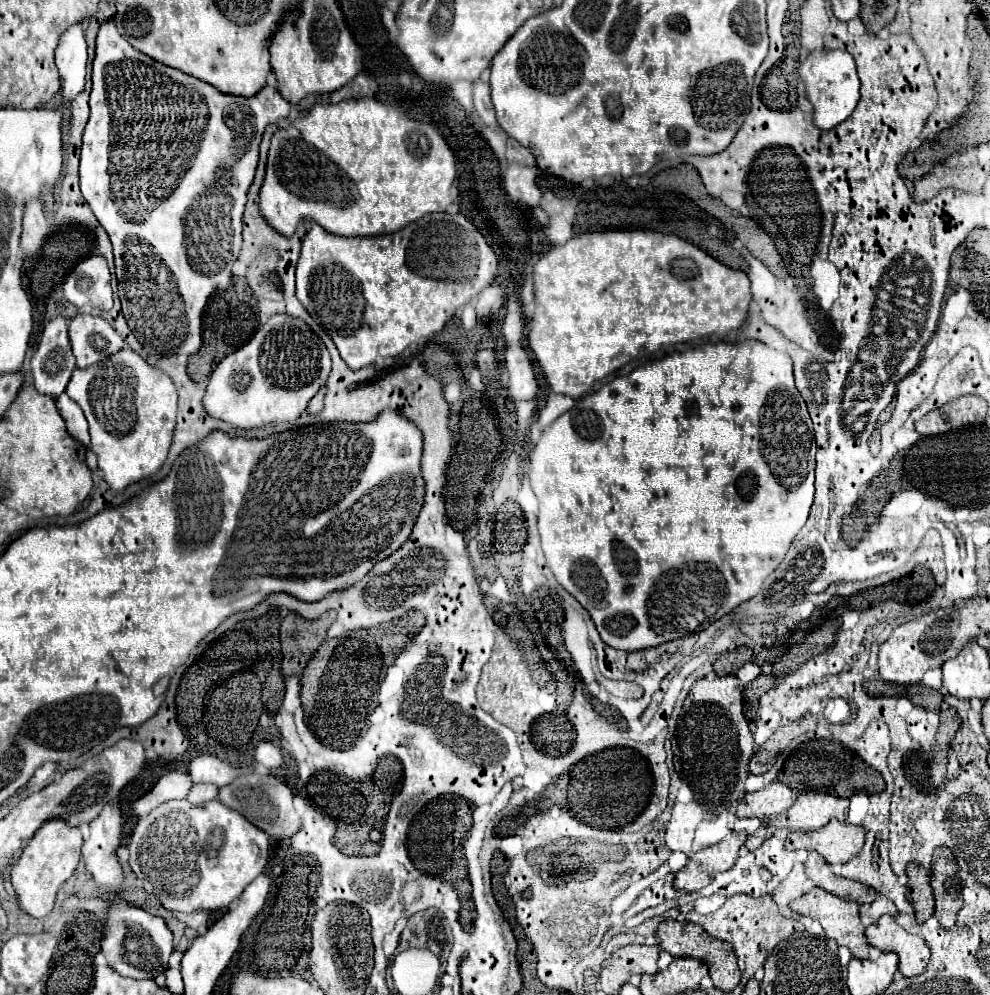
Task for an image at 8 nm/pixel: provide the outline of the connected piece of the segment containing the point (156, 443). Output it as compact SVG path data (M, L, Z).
M120 349L104 363L74 369L66 393L82 407L90 423L90 449L98 455L98 467L114 491L154 475L162 467L176 425L176 389L166 373L150 367L138 353Z

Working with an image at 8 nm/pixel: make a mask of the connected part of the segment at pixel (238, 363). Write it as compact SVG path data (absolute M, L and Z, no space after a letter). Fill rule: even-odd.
M272 315L238 351L226 355L210 375L204 407L222 421L242 429L268 423L290 423L302 415L308 401L326 383L330 353L324 341L292 315Z

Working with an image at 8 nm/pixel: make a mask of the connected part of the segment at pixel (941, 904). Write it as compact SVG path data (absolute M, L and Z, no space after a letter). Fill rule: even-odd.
M958 867L958 879L942 879L944 875L934 875L934 871L930 869L932 875L932 893L934 893L934 917L944 923L942 927L952 927L956 923L958 911L964 905L964 897L962 897L962 871Z

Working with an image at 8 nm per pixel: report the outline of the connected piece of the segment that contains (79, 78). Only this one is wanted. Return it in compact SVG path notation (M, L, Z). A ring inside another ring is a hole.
M72 25L62 35L55 50L55 64L62 81L62 97L68 103L84 87L84 67L86 67L86 39L82 25Z

